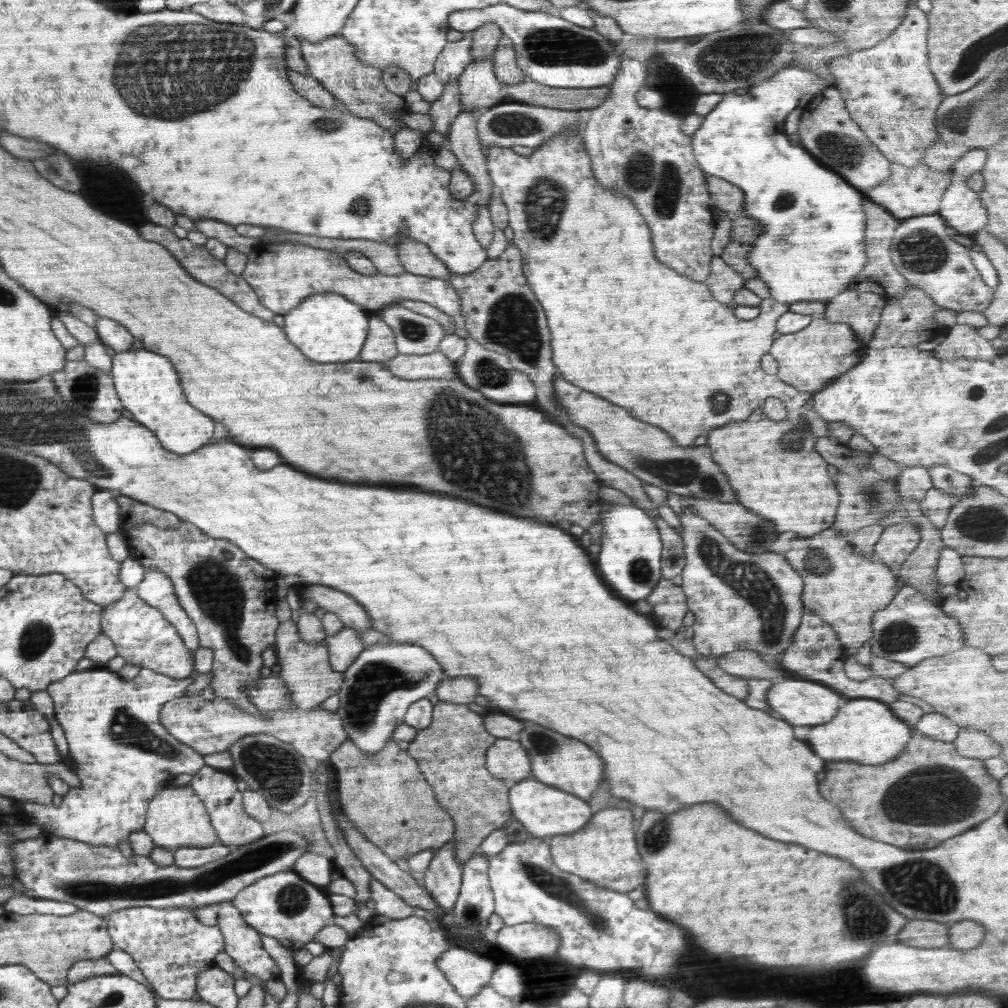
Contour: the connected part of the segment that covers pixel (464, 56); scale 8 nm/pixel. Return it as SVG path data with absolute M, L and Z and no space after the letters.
M463 32L463 38L456 42L447 42L443 51L437 56L433 74L445 85L450 81L458 81L462 71L471 63L473 34Z

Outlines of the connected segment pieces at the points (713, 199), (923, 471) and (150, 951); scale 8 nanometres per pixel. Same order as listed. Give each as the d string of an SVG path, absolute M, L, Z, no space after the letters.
M705 174L708 192L710 192L710 205L716 206L725 212L740 212L744 205L744 194L735 184L727 180Z
M925 466L903 467L897 482L897 494L901 500L920 502L932 487L933 482Z
M147 906L134 907L110 913L108 918L110 918L109 934L112 936L114 949L128 953L146 980L153 986L155 994L168 1000L192 998L197 992L198 974L207 970L208 966L215 964L216 955L224 951L225 942L220 927L202 924L196 919L192 910L185 907L168 909Z

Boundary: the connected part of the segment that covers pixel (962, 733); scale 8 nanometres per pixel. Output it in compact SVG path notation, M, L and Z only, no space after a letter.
M960 728L952 744L954 744L955 750L966 758L986 760L1000 755L998 742L994 742L990 736L978 729Z

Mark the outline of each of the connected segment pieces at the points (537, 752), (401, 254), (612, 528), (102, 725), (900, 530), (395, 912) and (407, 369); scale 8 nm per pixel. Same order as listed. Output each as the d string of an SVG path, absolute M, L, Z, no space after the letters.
M524 722L518 739L531 760L531 776L544 784L560 788L588 802L598 784L602 784L602 758L586 744L566 738L554 730L546 730L534 722Z
M406 237L404 242L400 243L400 248L396 250L398 260L406 273L442 280L449 280L452 275L444 262L438 260L423 242Z
M612 505L601 514L602 538L598 555L598 568L610 588L616 588L622 596L630 600L644 600L658 584L661 576L661 560L663 544L659 530L653 518L641 508L634 505Z
M96 666L83 672L74 671L62 681L50 685L46 692L52 698L56 720L66 735L68 755L72 757L72 767L80 776L81 785L70 787L60 806L40 807L35 802L24 801L22 814L30 823L44 825L44 832L57 837L72 837L94 846L117 847L130 834L144 830L149 800L162 789L164 782L179 774L193 775L205 765L202 755L173 738L160 722L162 706L181 698L192 684L193 680L188 677L176 680L146 668L142 668L136 678L123 680L117 673Z
M901 522L887 526L874 545L874 558L893 568L896 564L905 564L921 541L919 528L912 523Z
M371 880L371 898L375 902L376 915L389 919L408 918L414 914L414 907L406 904L400 896L386 888L381 882Z
M434 351L425 355L403 355L398 353L389 361L382 362L392 374L416 380L416 378L446 379L456 377L456 362L452 362L443 352Z

